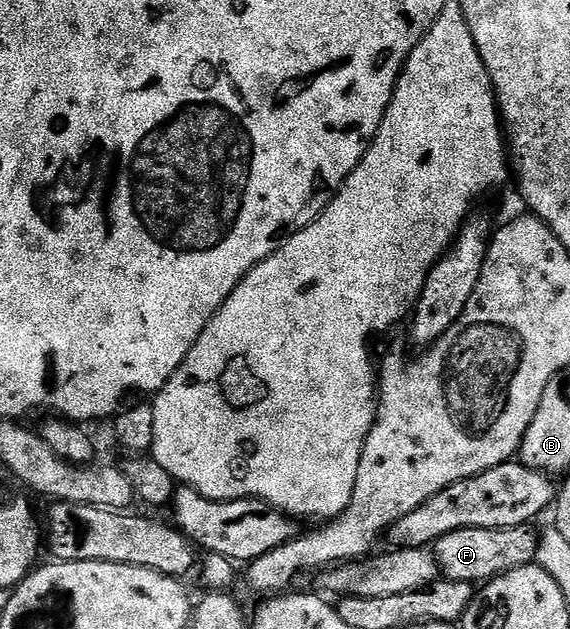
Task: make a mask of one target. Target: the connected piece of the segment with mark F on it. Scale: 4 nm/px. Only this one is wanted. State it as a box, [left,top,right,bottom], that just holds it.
[433,525,540,584]

